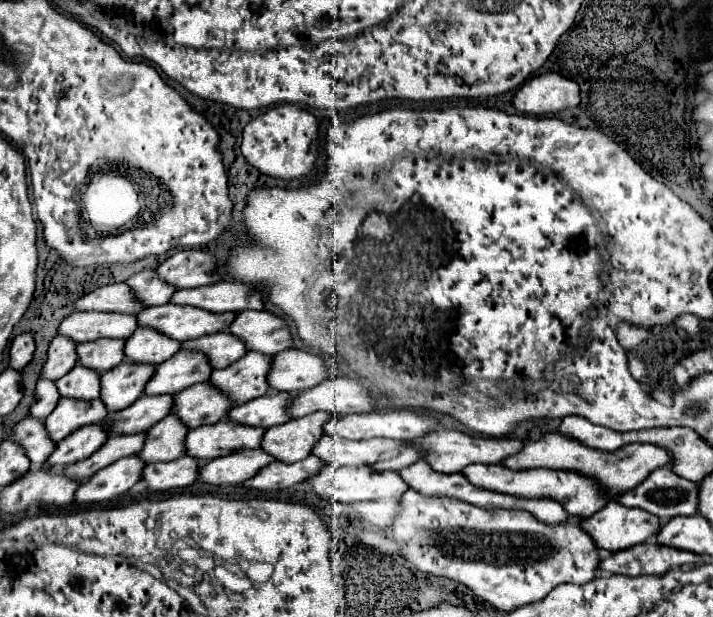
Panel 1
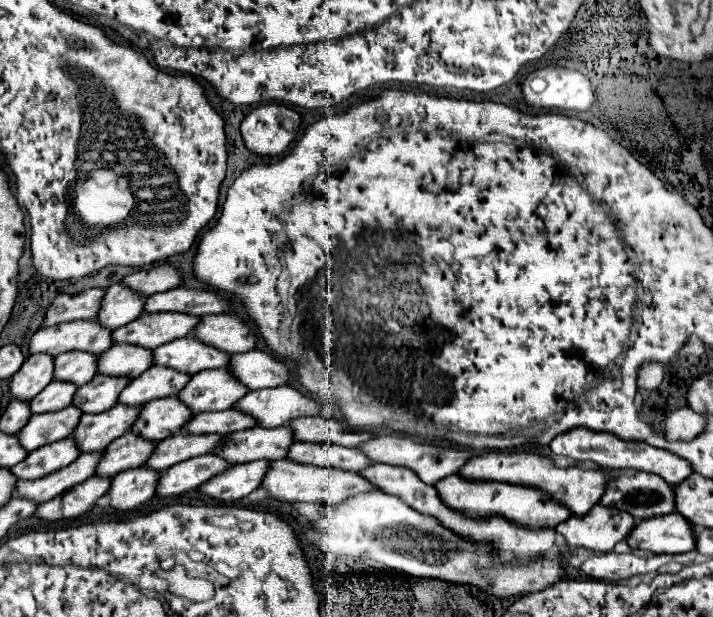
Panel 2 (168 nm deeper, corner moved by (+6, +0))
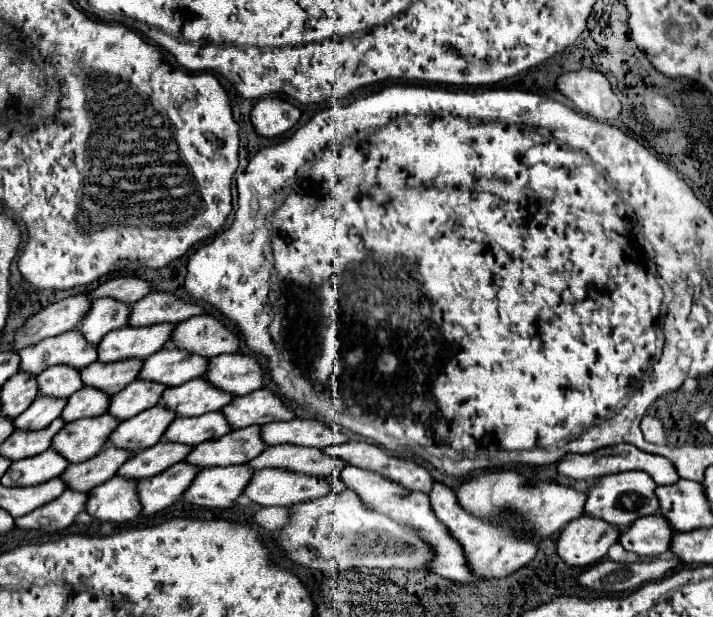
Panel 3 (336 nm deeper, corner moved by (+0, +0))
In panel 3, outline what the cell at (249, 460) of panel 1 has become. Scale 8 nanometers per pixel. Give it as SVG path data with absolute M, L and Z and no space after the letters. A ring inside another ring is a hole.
M187 462L173 464L159 476L137 482L137 496L141 502L141 514L151 516L159 510L169 508L193 482L193 476L199 472L197 466Z

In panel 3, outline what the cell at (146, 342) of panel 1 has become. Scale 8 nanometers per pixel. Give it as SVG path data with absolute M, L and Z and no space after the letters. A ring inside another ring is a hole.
M121 360L121 362L113 362L113 364L93 362L93 364L89 364L89 368L81 370L81 380L85 386L97 388L97 390L113 396L139 376L141 366L143 366L141 360Z

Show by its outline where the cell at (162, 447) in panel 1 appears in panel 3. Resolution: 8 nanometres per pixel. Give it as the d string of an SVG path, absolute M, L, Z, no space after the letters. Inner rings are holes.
M105 448L97 456L81 462L69 464L61 474L61 480L69 490L75 492L91 492L95 486L107 482L115 476L117 468L131 456L131 452L121 448Z

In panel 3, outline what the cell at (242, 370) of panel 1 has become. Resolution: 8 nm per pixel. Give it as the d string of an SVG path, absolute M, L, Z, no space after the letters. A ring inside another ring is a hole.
M193 378L177 388L167 388L161 396L163 406L173 410L177 416L201 416L213 410L221 410L233 400L233 396L213 390L203 378Z

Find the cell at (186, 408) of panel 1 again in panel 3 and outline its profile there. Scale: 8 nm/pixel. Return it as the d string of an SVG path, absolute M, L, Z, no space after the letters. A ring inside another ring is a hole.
M157 404L129 420L123 420L109 434L107 444L129 450L129 452L141 452L157 444L173 420L175 420L175 412Z

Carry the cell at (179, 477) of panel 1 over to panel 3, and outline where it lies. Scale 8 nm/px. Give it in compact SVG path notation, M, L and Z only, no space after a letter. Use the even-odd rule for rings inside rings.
M113 476L105 484L93 488L87 496L85 512L101 522L129 522L141 512L135 492L135 480Z

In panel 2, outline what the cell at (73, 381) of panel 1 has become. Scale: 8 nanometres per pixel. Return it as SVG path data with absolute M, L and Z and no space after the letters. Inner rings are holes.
M53 380L31 400L31 412L43 414L43 412L55 412L67 408L75 398L75 392L77 392L75 384L63 384L59 380Z

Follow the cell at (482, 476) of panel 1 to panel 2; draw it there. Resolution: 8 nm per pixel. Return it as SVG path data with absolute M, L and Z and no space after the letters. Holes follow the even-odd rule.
M459 474L445 476L435 484L441 500L461 512L471 516L487 516L487 514L501 514L509 520L515 520L529 528L545 528L557 526L559 522L571 518L563 504L555 504L551 496L539 492L539 488L519 488L519 484L503 484L503 482L487 482L487 480L463 480Z

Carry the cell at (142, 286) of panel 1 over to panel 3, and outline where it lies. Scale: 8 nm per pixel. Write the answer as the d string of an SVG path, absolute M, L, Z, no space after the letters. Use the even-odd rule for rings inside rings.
M111 298L95 300L89 312L81 318L77 330L89 340L89 344L97 344L107 332L119 330L127 326L129 320L129 306L121 304Z

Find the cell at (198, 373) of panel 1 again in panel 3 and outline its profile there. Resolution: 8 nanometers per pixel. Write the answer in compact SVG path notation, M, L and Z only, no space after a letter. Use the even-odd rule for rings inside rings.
M133 380L125 390L117 392L117 396L111 396L107 414L115 416L117 420L129 420L129 418L137 416L139 412L143 412L151 406L157 406L163 390L165 390L163 384Z

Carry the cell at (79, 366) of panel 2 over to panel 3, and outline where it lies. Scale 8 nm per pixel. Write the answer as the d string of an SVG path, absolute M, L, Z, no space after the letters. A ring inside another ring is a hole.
M53 366L41 372L41 376L37 376L37 386L41 396L51 398L69 398L73 392L83 388L79 372L69 366Z

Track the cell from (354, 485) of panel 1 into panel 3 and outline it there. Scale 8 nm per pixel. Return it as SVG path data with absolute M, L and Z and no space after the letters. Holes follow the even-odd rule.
M265 468L253 472L249 484L243 490L243 496L259 506L293 506L301 500L313 500L333 490L343 490L343 486L335 486L329 478L309 478L293 472Z

